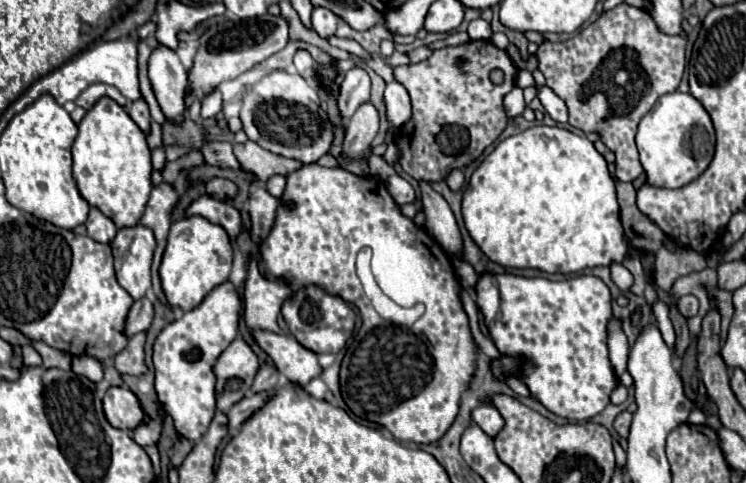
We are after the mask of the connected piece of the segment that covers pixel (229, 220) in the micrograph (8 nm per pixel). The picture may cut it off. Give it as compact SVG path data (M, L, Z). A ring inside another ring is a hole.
M207 194L201 196L199 200L195 200L189 206L187 216L205 216L205 218L209 218L211 222L223 226L233 242L235 242L235 238L237 238L237 234L241 230L241 216L239 216L239 212L229 202L215 200L215 198L207 196Z

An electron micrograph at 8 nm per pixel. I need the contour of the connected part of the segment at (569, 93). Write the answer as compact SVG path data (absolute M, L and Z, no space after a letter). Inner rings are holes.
M623 2L603 12L593 24L589 24L577 36L565 42L541 42L535 56L539 60L539 70L547 78L547 86L567 104L569 124L583 130L585 134L597 132L605 146L617 156L615 176L623 182L631 182L643 172L635 146L637 124L653 108L657 98L661 98L663 94L671 94L679 88L685 70L685 46L687 40L683 36L667 36L659 32L647 10Z

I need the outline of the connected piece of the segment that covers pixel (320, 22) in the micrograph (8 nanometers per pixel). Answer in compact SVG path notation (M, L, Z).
M313 10L313 16L311 16L311 24L313 24L313 30L321 36L321 38L329 38L335 34L335 28L337 28L337 20L335 14L331 14L331 10Z

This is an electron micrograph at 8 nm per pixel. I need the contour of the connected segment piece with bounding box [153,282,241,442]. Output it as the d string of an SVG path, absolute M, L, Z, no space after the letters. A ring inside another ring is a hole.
M229 282L213 288L203 302L185 312L181 320L167 324L153 344L153 364L155 364L155 390L165 412L173 418L175 430L197 442L209 428L215 416L215 362L227 350L227 346L237 336L241 300Z

